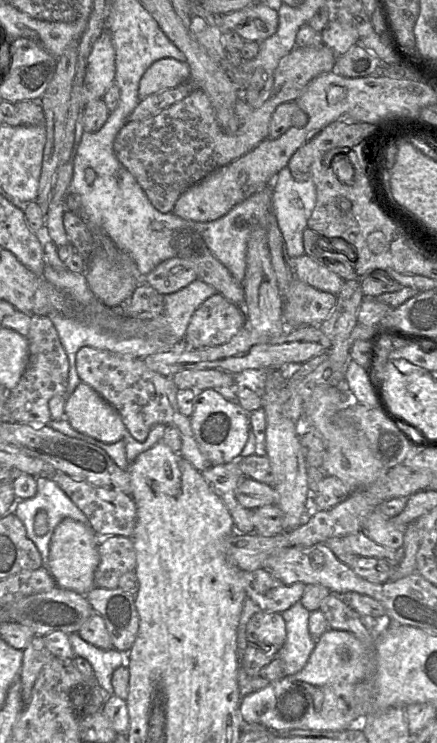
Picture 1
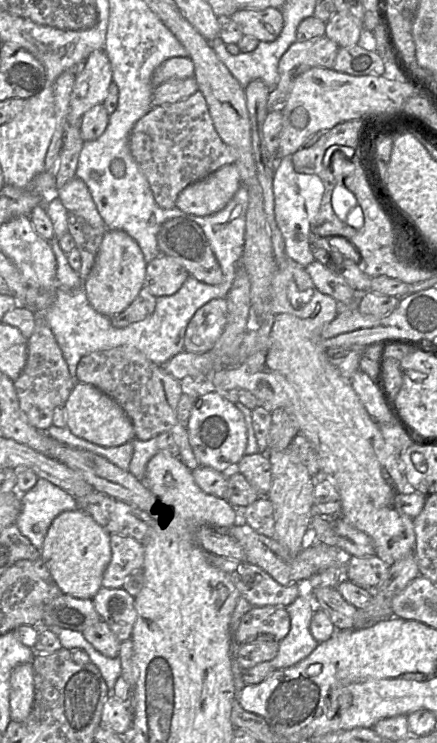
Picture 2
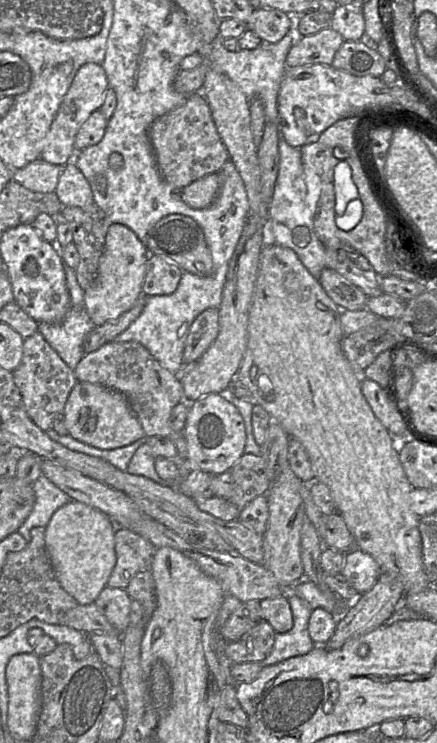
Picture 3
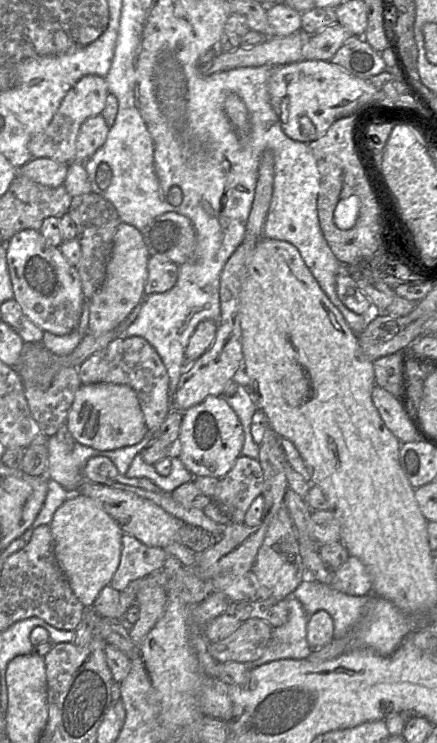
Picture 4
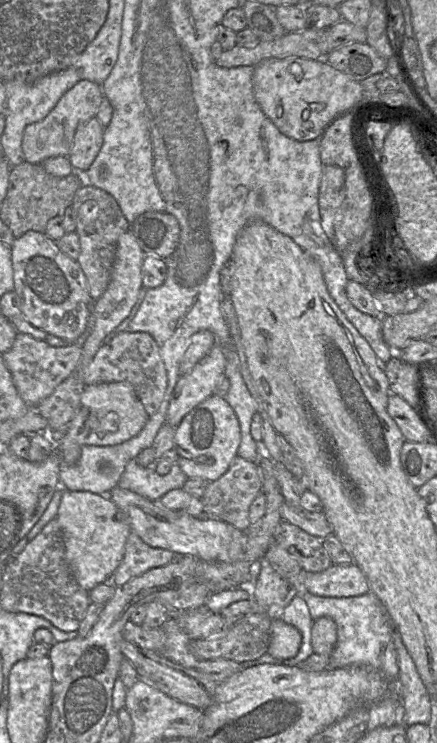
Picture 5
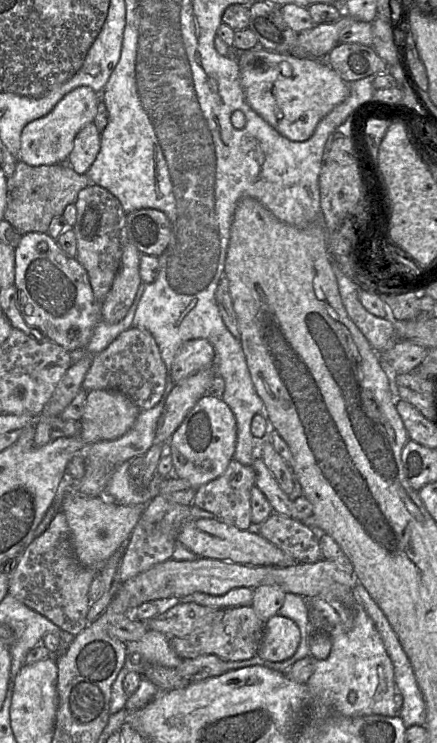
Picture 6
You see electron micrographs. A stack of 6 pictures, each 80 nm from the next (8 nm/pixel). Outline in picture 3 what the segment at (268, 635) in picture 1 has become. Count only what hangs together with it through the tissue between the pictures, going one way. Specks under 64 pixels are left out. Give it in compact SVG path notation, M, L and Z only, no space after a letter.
M287 594L242 602L219 629L219 636L226 642L238 641L259 620L266 620L277 633L289 631L293 617Z

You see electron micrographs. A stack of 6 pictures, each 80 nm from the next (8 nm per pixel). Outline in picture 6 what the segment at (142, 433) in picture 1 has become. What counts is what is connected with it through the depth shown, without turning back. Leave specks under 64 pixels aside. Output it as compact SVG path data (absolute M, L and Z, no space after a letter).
M132 326L121 332L103 351L93 355L82 387L87 391L120 391L141 410L146 410L153 408L160 401L165 390L166 378L166 365L154 337L148 330Z

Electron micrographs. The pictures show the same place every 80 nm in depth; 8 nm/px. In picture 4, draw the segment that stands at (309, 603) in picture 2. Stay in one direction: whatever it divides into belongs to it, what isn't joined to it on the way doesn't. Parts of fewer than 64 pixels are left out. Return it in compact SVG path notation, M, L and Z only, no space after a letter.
M291 596L287 599L287 607L287 622L273 627L265 653L254 661L245 662L249 668L281 659L306 659L313 651L307 641L308 615L301 602Z

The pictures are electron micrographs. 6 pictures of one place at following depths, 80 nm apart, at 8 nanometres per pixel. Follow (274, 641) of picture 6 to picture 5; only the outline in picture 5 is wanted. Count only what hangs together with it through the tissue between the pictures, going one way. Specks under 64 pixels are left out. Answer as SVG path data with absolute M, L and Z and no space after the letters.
M280 617L272 619L267 652L278 660L293 658L301 646L301 633Z

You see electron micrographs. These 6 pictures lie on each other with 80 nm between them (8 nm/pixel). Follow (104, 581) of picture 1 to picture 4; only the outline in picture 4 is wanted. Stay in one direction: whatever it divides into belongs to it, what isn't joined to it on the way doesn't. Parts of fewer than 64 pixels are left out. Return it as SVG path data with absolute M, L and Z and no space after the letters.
M124 533L121 541L120 562L109 584L118 591L135 579L162 569L168 557L163 548L147 546L129 534Z

